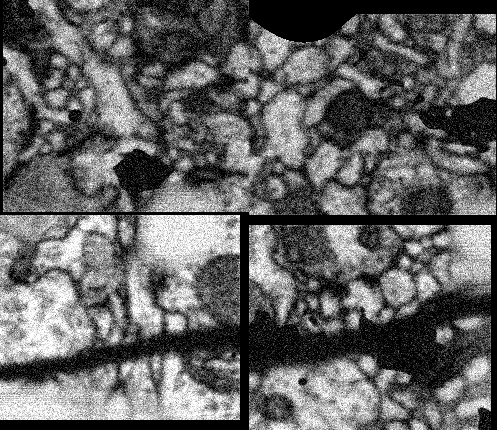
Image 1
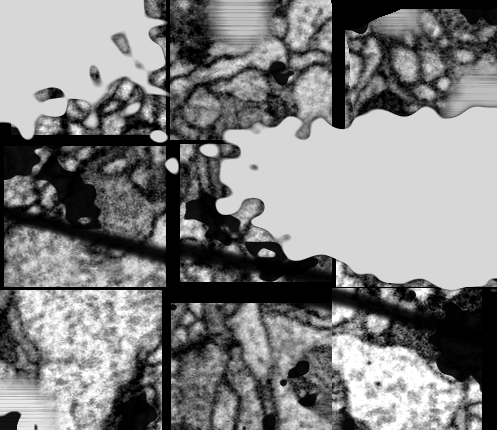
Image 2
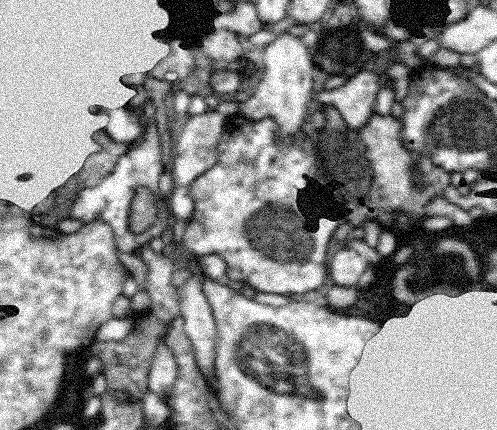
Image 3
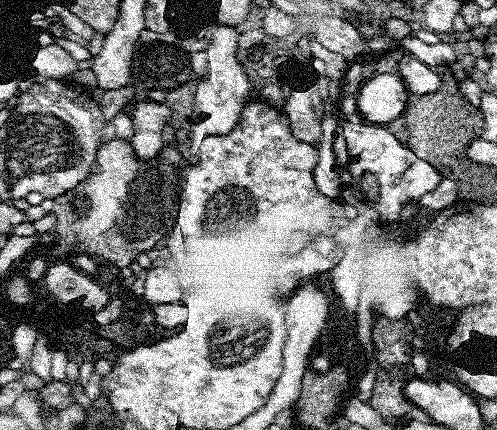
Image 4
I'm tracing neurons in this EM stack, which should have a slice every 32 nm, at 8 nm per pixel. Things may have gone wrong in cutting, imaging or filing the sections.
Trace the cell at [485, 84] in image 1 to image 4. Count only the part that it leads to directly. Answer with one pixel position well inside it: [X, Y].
[52, 61]

